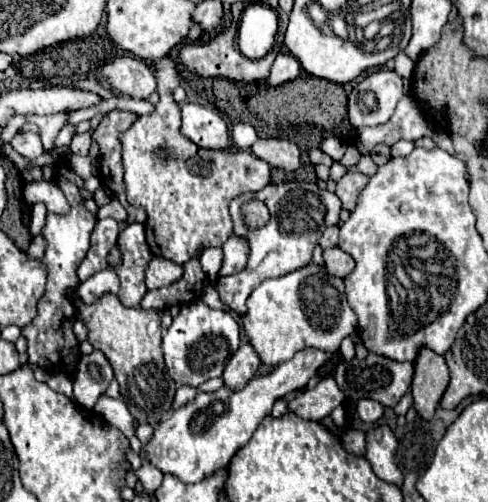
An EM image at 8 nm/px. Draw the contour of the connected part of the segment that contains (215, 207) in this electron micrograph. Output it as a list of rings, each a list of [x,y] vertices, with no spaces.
[[[163,56],[151,64],[151,72],[157,78],[159,102],[155,112],[149,116],[139,116],[133,126],[121,134],[123,144],[123,170],[125,170],[126,196],[131,206],[143,206],[147,210],[147,244],[155,256],[163,256],[175,264],[185,264],[201,244],[221,246],[233,232],[233,222],[229,216],[229,202],[243,192],[257,192],[269,184],[269,164],[259,160],[247,150],[205,150],[193,144],[185,134],[181,134],[181,110],[173,100],[173,88],[181,84],[181,72],[171,56]]]

